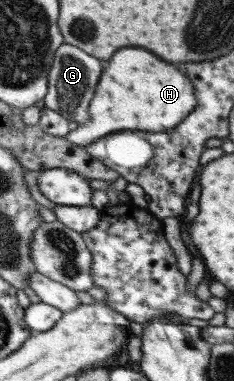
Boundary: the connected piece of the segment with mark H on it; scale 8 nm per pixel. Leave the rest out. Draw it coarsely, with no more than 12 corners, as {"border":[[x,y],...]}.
{"border":[[125,47],[105,63],[71,144],[161,133],[197,105],[185,73]]}

